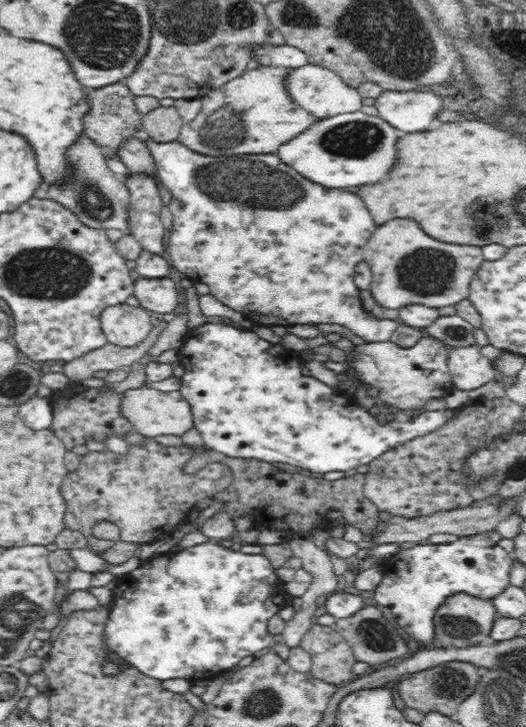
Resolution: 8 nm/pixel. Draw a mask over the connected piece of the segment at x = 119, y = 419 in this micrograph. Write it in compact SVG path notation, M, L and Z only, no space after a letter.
M71 381L63 388L52 389L48 401L52 409L51 424L48 431L62 441L64 450L69 451L76 446L84 446L88 440L106 442L110 437L123 439L126 434L134 430L134 425L123 413L125 392L116 392L114 384L105 383L104 386L92 388L82 385L80 381Z

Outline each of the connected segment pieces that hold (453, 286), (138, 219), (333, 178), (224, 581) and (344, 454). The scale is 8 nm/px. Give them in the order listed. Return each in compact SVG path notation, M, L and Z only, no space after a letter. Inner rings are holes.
M394 218L380 224L374 234L366 240L361 249L363 260L371 268L372 279L369 284L372 296L386 308L398 310L408 304L422 304L433 309L442 306L455 306L469 298L470 284L477 270L485 261L479 246L462 246L462 244L444 244L430 238L416 220L412 218Z
M132 175L126 180L126 185L131 194L128 210L131 235L142 247L142 252L162 257L165 228L160 221L160 212L163 203L154 179L144 175Z
M350 112L330 116L312 125L278 150L280 158L306 178L326 188L354 188L382 182L398 162L398 130L379 116Z
M212 540L204 542L204 544L190 546L190 548L177 548L171 552L172 554L168 554L168 556L162 556L162 560L158 560L158 557L154 556L154 570L150 570L152 560L148 559L146 564L141 564L140 568L134 570L131 574L126 574L126 582L134 582L134 598L116 598L116 600L113 600L114 606L112 606L102 633L100 633L100 647L102 647L102 650L100 650L99 656L102 676L118 676L122 672L118 662L122 662L122 664L128 664L128 666L136 668L138 672L146 674L147 677L155 678L158 682L169 680L169 678L211 678L230 669L245 656L257 655L270 649L273 644L272 636L267 631L268 622L291 602L288 601L290 594L286 590L285 583L276 576L270 560L263 553L260 553L256 548L247 549L239 545L224 548L224 546L216 544Z
M206 322L195 329L191 329L189 334L185 335L183 338L181 347L177 349L176 357L178 357L178 362L184 367L184 374L180 377L179 391L191 406L193 426L201 434L204 440L204 448L222 452L222 454L230 458L250 459L270 464L282 462L282 464L292 464L292 466L299 466L300 468L310 470L310 472L320 472L322 474L334 472L334 470L342 472L350 468L356 468L361 464L369 464L390 449L405 445L406 442L413 441L415 438L425 437L433 433L441 426L444 426L450 419L453 419L457 415L457 410L461 407L432 411L426 410L407 422L388 421L385 425L379 424L377 417L370 414L368 409L362 408L352 400L348 400L348 396L346 396L346 392L344 392L343 389L338 390L338 388L330 388L330 386L324 384L320 379L314 378L312 375L302 375L303 366L300 367L300 364L298 364L296 360L289 360L288 355L284 352L284 347L282 347L280 343L270 343L258 337L252 330L238 329L224 323Z

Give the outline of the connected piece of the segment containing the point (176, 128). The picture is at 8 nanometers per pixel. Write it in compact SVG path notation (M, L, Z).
M158 106L154 110L141 115L141 119L141 135L148 141L158 143L177 141L178 134L184 124L174 106Z

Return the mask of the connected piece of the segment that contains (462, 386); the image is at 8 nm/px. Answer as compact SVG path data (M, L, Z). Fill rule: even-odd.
M478 346L449 349L449 368L451 372L452 388L456 390L474 390L494 380L494 370L491 361L484 357Z

